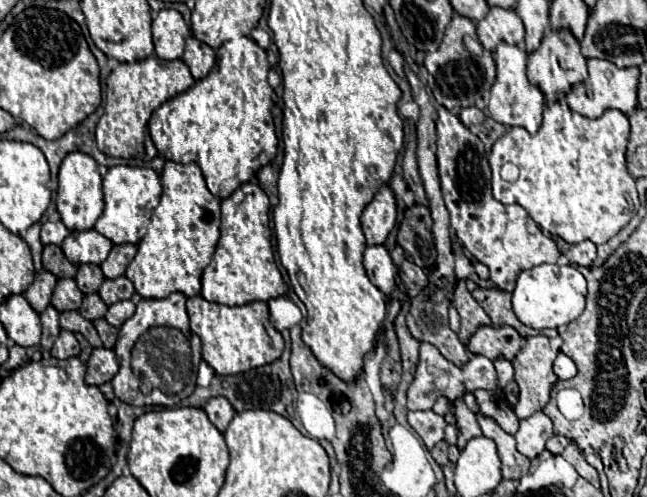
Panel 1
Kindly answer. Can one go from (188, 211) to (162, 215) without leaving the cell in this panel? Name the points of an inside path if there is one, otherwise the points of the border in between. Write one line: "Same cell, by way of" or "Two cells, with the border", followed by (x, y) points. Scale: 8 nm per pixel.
Same cell, by way of (184, 207)

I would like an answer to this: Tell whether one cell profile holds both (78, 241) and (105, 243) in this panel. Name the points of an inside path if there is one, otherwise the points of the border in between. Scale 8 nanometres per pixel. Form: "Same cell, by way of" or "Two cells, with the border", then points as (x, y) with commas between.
Same cell, by way of (92, 239)

